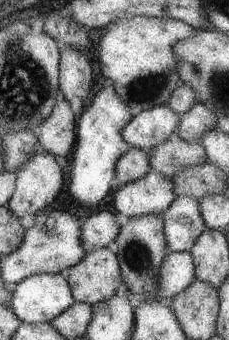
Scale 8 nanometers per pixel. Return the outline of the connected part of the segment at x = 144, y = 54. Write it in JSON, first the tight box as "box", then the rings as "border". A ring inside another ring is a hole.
{"box":[95,16,195,116],"border":[[[135,16],[131,19],[121,18],[95,36],[101,73],[129,104],[133,116],[155,106],[166,105],[184,83],[175,57],[175,45],[193,37],[195,30],[183,20]]]}

